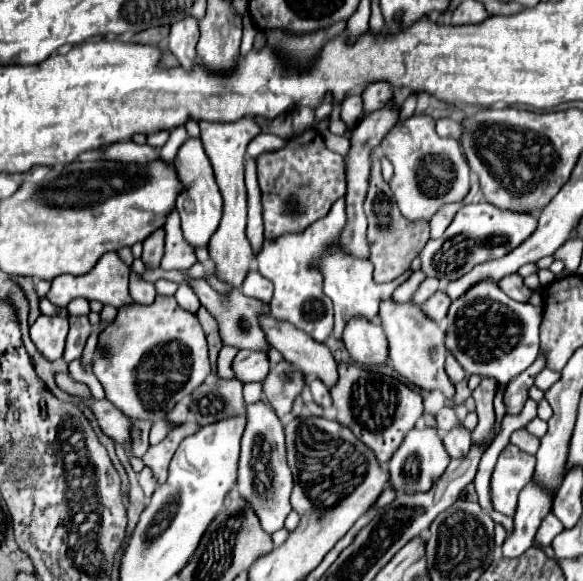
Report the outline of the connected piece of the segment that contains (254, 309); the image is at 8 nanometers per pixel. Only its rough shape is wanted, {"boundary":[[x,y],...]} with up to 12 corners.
{"boundary":[[185,279],[215,315],[225,345],[267,351],[261,301],[237,289],[219,297],[204,279]]}

